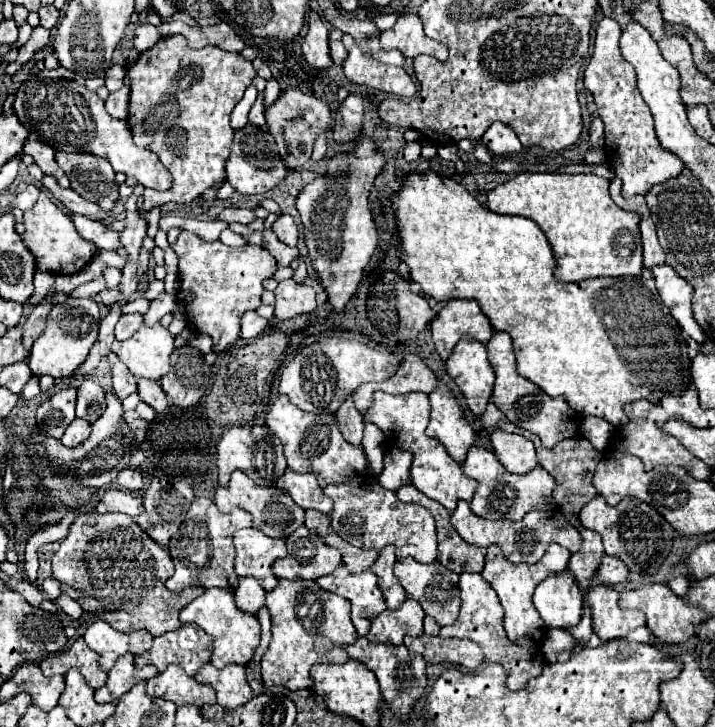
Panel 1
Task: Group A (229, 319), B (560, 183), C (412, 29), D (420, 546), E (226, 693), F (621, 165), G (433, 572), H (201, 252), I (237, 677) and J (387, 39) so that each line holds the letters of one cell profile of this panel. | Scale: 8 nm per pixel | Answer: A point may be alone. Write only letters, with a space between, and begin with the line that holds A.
A H
B
C J
D
E I
F
G

